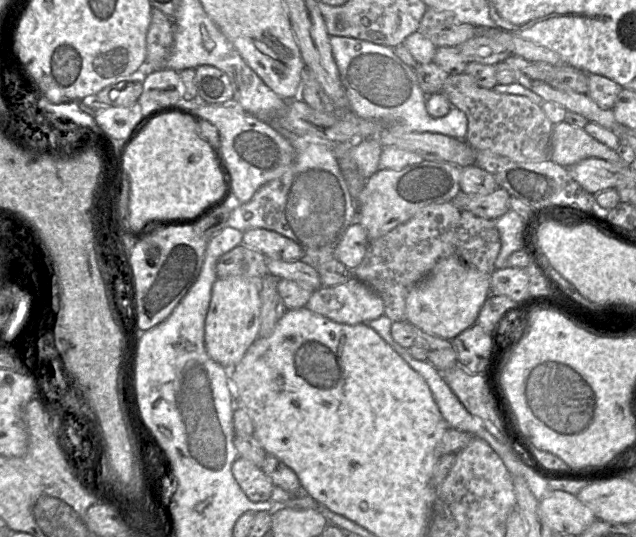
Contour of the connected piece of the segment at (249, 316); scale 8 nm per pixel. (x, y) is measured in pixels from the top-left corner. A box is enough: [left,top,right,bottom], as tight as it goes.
[204,276,261,369]

